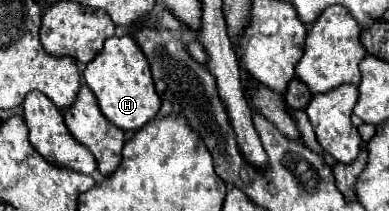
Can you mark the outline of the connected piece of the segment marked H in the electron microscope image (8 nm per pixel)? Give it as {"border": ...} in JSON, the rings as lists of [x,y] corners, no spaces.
{"border":[[[130,36],[108,38],[102,52],[86,66],[84,80],[92,88],[102,114],[122,130],[142,128],[160,110],[160,96],[154,90],[148,60]]]}

